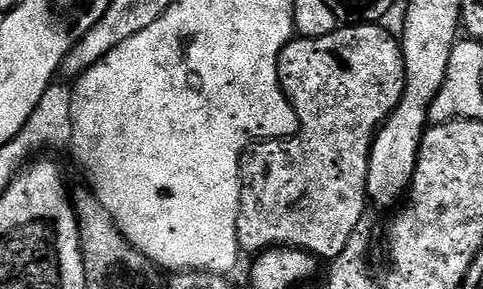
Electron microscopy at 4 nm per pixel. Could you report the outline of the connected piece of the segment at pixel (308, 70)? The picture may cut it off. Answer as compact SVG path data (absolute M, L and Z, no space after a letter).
M358 21L353 25L342 25L330 35L325 35L319 39L295 37L287 43L278 58L278 80L282 86L282 92L286 95L286 100L290 102L292 109L298 115L298 133L290 136L289 139L258 141L246 148L240 168L242 188L240 189L238 224L236 225L238 246L243 252L254 251L253 253L261 253L272 247L295 247L301 251L306 251L319 260L332 261L336 257L340 257L340 253L344 253L344 245L348 245L352 233L356 233L358 226L364 222L365 215L362 214L365 213L366 207L368 208L368 196L366 194L368 169L366 164L370 158L370 146L374 144L376 129L381 127L396 109L396 105L401 101L406 88L406 59L402 55L402 44L395 36L393 39L382 28L382 25L374 21Z

